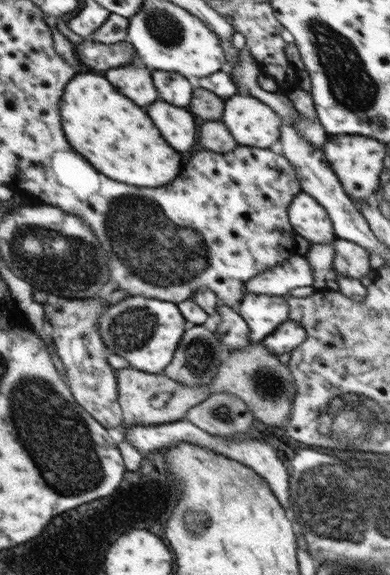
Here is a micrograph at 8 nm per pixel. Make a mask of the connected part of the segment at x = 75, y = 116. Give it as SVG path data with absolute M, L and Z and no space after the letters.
M79 74L69 82L60 102L62 129L73 150L87 158L93 168L117 182L149 188L177 178L182 168L181 154L161 138L143 108L119 94L103 76Z

